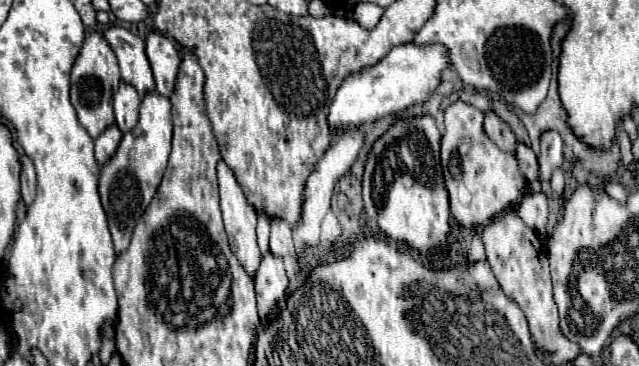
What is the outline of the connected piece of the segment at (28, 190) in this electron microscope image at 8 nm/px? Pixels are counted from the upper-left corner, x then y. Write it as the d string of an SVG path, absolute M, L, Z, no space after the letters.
M26 154L20 156L20 164L22 164L22 174L20 174L22 198L24 198L26 204L30 204L34 200L34 192L36 192L36 172L34 172L34 164L32 164L32 160Z

